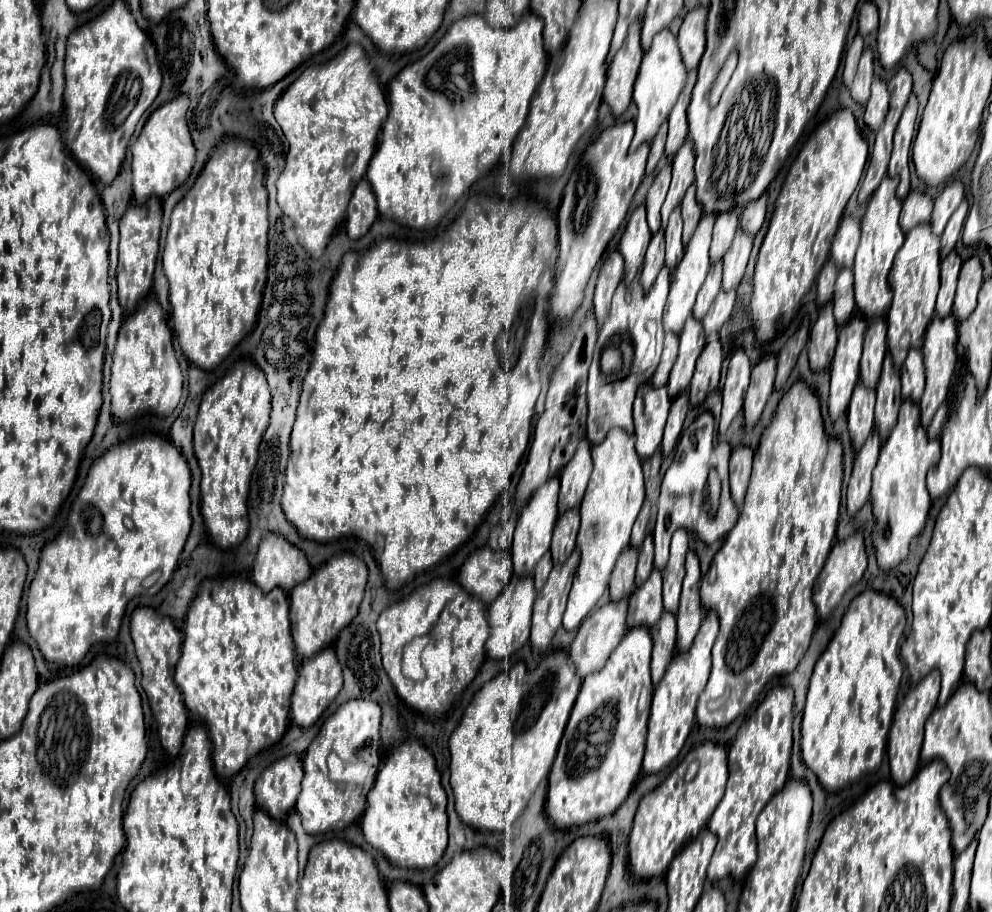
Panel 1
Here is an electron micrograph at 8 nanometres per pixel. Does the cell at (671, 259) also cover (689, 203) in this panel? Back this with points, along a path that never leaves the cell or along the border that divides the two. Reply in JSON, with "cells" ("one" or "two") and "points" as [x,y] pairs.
{"cells":"two","points":[[680,206],[682,219],[684,222],[684,228],[682,231],[682,241],[684,242],[685,246]]}

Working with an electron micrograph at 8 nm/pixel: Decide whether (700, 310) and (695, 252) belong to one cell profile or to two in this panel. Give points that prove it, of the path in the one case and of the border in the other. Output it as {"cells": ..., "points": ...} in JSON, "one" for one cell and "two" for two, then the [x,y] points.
{"cells":"two","points":[[692,315],[699,290],[701,289],[701,286],[703,285],[703,282],[705,281],[705,278],[707,277],[708,271],[710,270],[712,264]]}

